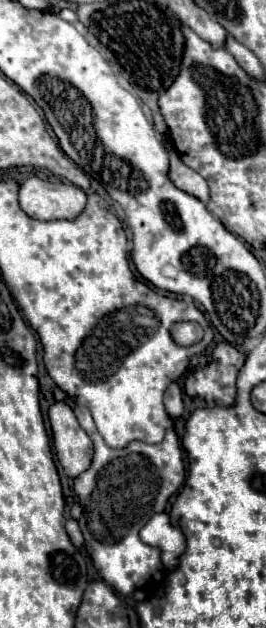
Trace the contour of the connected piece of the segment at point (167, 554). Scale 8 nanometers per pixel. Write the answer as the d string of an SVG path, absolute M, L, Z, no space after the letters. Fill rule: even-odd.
M165 512L155 514L141 530L141 540L145 544L161 548L161 558L169 570L177 566L177 558L185 550L185 536L179 528L169 524L169 516Z

